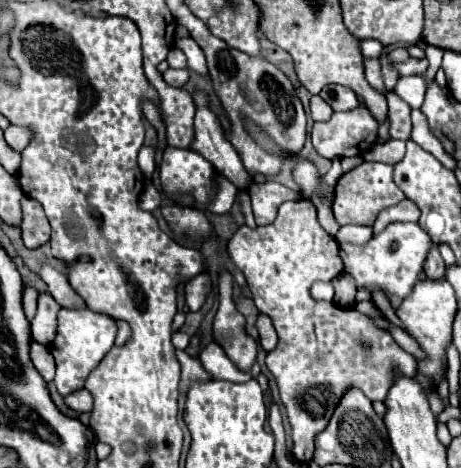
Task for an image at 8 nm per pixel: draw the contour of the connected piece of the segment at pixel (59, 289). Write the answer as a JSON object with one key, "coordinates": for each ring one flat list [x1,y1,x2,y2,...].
{"coordinates":[[45,264,39,270,39,278,49,286,51,296,57,300,57,304,71,308,71,306,83,306,83,300,79,298,79,294,69,286,65,274,61,274,59,270,55,270,53,266]]}

